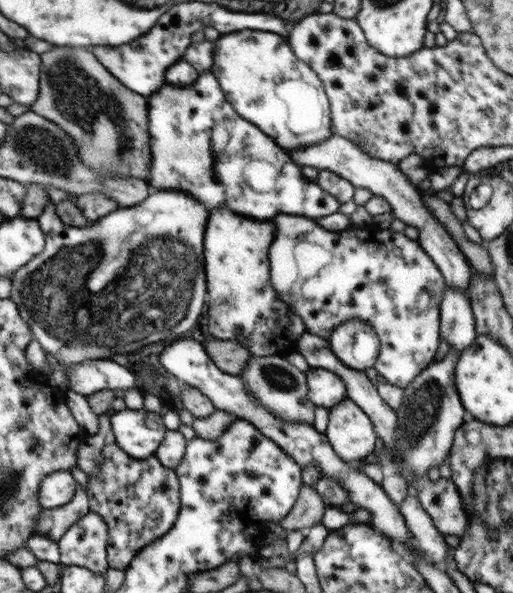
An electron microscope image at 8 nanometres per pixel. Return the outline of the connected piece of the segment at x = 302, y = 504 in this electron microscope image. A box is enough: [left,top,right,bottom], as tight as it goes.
[279,484,326,531]

